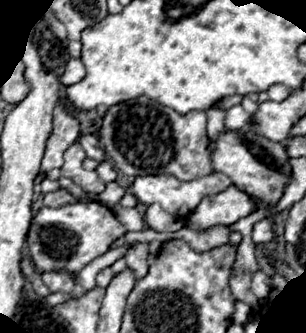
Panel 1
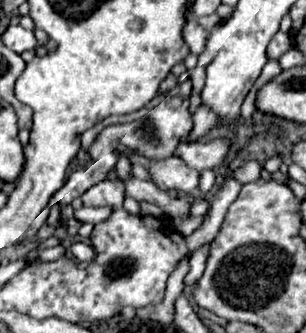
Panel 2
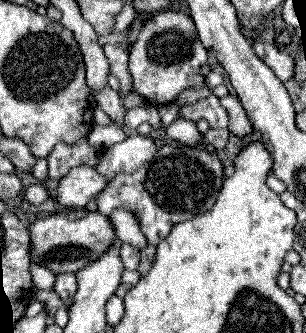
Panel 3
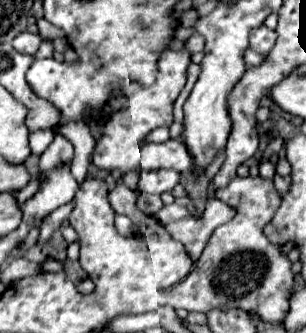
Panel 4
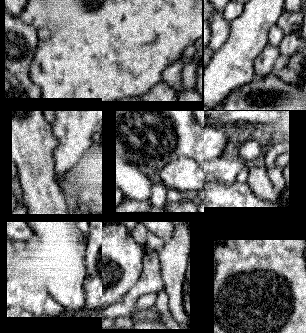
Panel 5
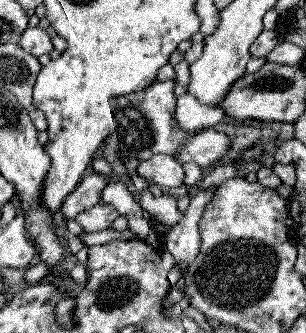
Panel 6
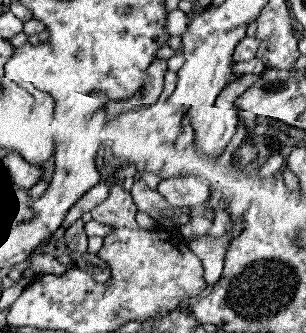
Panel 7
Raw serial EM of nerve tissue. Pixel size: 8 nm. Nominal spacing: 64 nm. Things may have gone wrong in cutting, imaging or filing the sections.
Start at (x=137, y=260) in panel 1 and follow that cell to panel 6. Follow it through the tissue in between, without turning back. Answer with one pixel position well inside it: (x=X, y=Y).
(x=163, y=208)

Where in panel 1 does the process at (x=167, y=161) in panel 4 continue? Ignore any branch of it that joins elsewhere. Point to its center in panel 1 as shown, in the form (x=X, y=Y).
(x=227, y=208)

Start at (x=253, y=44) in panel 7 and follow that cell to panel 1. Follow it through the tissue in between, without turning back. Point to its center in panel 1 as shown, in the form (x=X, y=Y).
(x=299, y=148)

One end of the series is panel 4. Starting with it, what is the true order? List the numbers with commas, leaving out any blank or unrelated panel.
4, 7, 2, 6, 5, 3, 1

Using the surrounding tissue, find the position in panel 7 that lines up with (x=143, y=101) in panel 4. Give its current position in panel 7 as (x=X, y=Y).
(x=149, y=111)

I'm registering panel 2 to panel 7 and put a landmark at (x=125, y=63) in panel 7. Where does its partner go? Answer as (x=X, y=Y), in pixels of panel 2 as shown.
(x=135, y=78)

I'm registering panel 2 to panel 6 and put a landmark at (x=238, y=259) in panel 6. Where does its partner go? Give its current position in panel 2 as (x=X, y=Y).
(x=255, y=262)

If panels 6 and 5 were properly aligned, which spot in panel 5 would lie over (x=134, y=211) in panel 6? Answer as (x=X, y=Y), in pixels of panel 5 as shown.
(x=142, y=186)

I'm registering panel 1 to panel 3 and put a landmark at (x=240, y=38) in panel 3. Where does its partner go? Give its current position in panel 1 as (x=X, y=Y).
(x=1, y=198)

